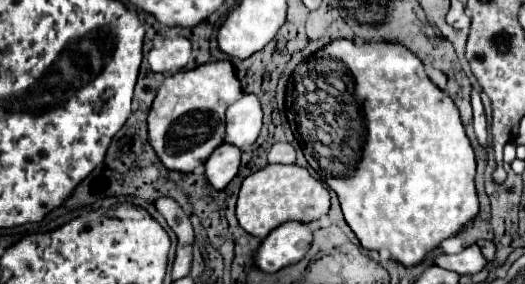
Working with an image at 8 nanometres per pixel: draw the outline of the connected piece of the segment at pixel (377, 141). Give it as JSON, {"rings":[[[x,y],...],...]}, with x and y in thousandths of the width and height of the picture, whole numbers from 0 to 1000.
{"rings":[[[640,137],[621,158],[621,194],[629,194],[629,208],[651,208],[651,222],[667,236],[674,292],[682,292],[682,363],[690,363],[690,391],[697,391],[697,518],[690,518],[690,546],[659,546],[659,602],[651,602],[651,616],[613,602],[613,574],[606,574],[606,546],[598,546],[590,518],[583,518],[579,546],[598,602],[621,630],[625,658],[640,673],[655,771],[686,863],[701,884],[735,877],[762,933],[789,940],[834,877],[846,842],[884,806],[914,743],[903,651],[907,560],[884,468],[872,377],[815,278],[804,215],[785,180],[773,180],[773,165],[750,151],[678,158],[663,137]]]}

